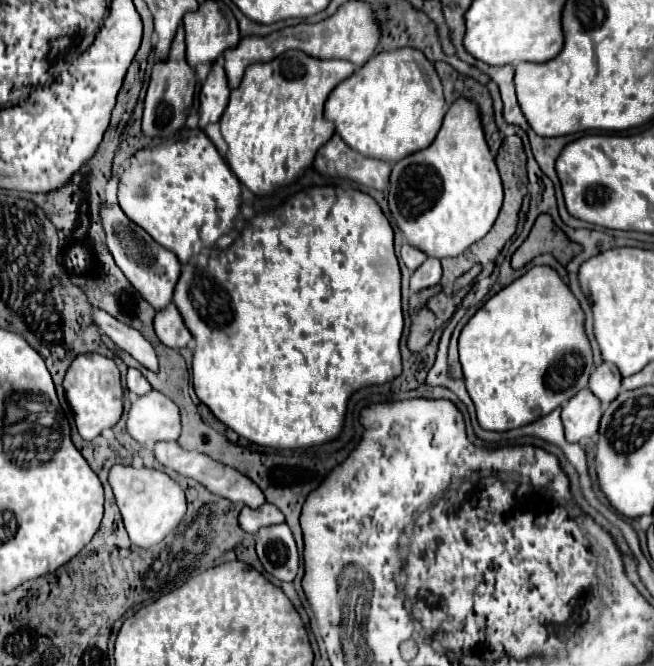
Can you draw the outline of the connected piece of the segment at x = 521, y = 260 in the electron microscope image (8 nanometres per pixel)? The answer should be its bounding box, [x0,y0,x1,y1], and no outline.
[511,215,581,269]

